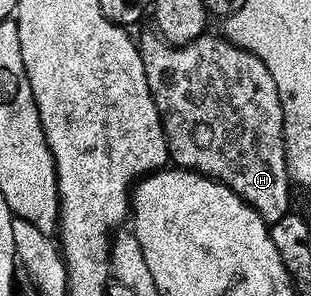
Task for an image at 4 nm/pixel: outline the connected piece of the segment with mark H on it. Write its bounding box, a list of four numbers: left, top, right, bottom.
[138,33,293,225]

